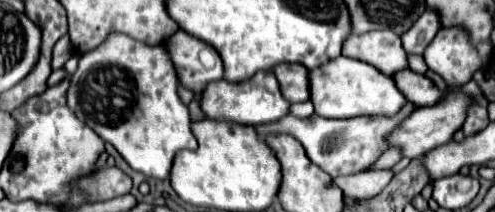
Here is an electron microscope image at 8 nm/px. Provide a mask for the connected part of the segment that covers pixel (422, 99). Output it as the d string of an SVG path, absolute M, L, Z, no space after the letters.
M403 69L403 71L395 73L393 81L395 81L397 89L405 95L405 99L417 107L435 105L443 97L443 93L433 85L431 79L427 79L425 75L419 75L411 69Z

